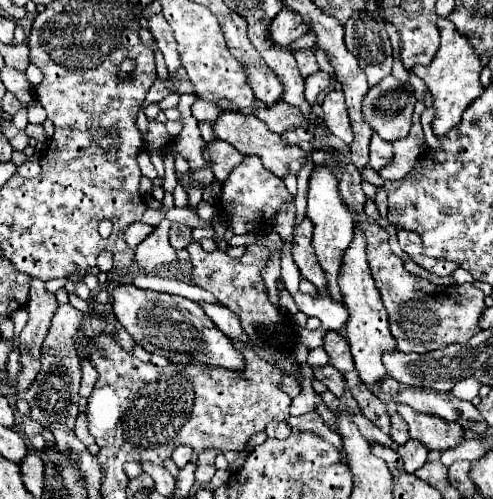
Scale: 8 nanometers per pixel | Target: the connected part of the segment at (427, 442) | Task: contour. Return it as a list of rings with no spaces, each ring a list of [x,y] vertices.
[[[398,404],[398,414],[406,420],[410,428],[410,438],[420,440],[424,446],[428,446],[428,450],[454,448],[464,436],[464,430],[458,422],[448,422],[430,414],[420,414],[408,404]]]

